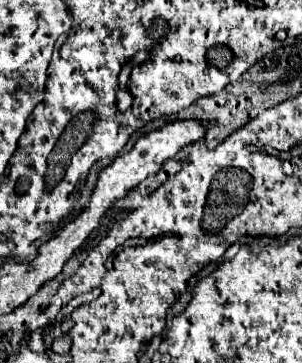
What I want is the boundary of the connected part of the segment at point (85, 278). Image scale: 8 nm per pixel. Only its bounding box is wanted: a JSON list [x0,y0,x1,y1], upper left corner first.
[51,247,116,307]

